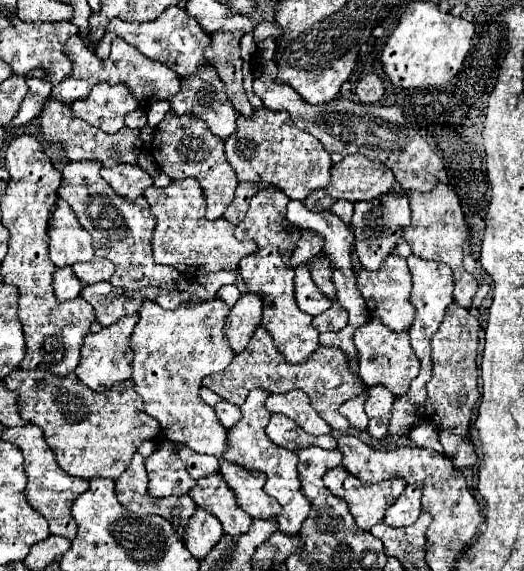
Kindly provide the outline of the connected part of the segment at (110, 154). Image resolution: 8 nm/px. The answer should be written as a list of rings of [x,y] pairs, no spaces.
[[[53,98],[47,100],[43,112],[39,114],[39,126],[41,126],[43,136],[49,142],[59,142],[65,148],[65,152],[69,154],[69,160],[99,160],[105,168],[113,168],[117,164],[137,164],[137,158],[143,148],[139,130],[123,126],[119,132],[107,134],[107,132],[75,118],[71,112],[71,106],[59,104]]]

